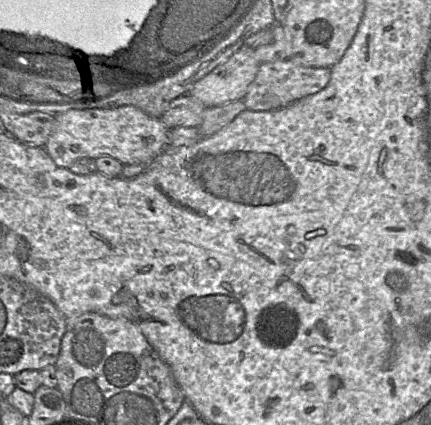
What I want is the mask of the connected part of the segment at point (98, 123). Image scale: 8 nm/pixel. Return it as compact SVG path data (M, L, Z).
M130 105L111 109L71 109L54 116L56 127L44 147L57 166L68 169L80 158L102 156L111 156L123 165L149 165L164 152L171 130L160 118Z

